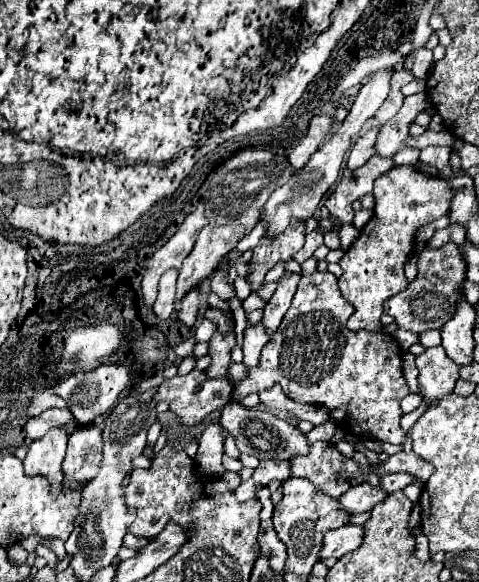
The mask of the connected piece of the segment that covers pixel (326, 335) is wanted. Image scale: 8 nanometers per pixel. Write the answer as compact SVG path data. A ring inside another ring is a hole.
M327 274L327 304L325 298L315 292L311 296L311 308L295 308L295 336L277 330L263 346L259 364L247 368L247 378L231 380L227 376L231 364L231 350L237 344L235 332L223 334L217 330L209 340L211 364L205 370L207 378L219 378L231 382L235 388L233 400L241 400L251 392L263 392L281 384L283 392L297 402L323 404L329 408L333 422L361 438L383 440L389 444L403 444L405 434L399 426L403 416L401 400L409 394L409 386L401 372L401 348L397 340L387 332L347 330L347 318L353 314L353 306L343 298L337 276ZM313 336L313 338L311 338Z

